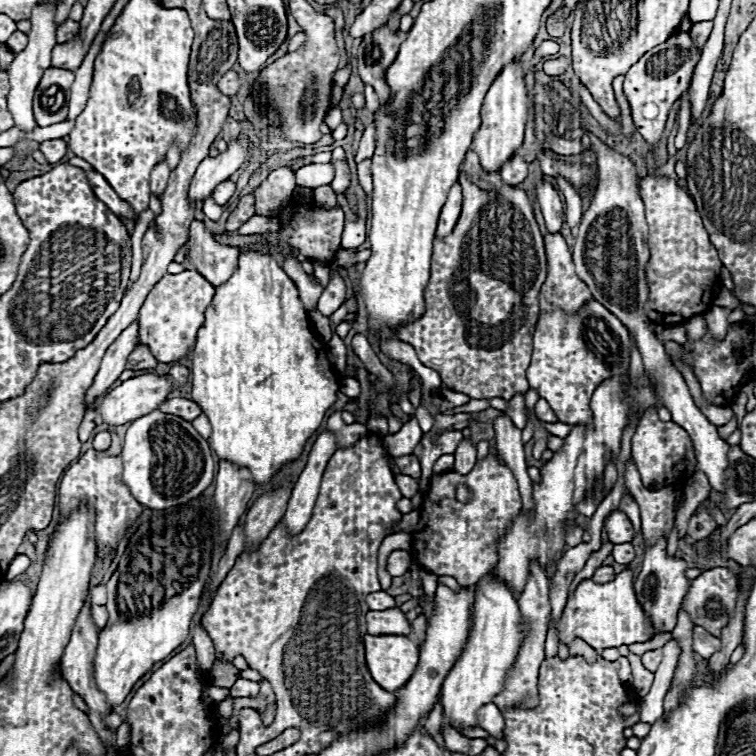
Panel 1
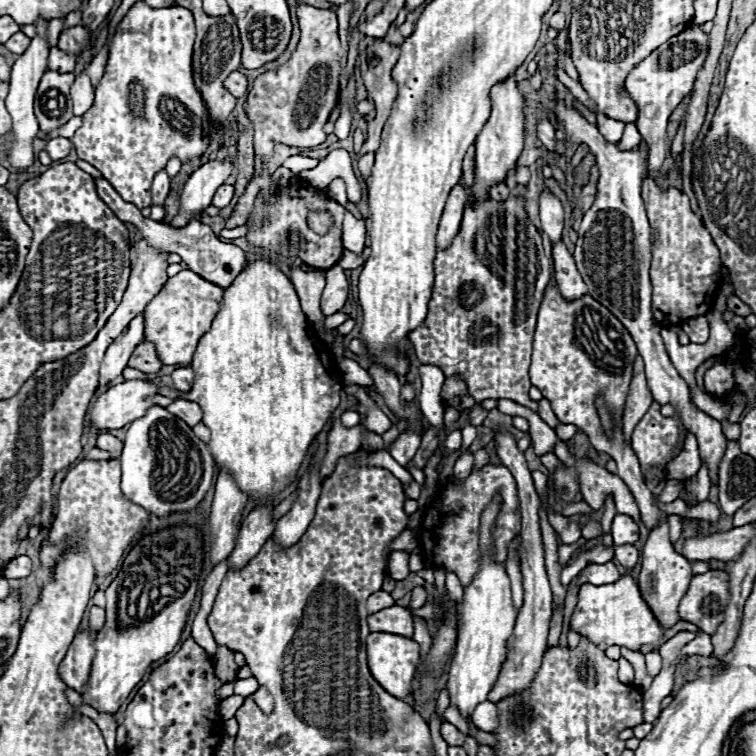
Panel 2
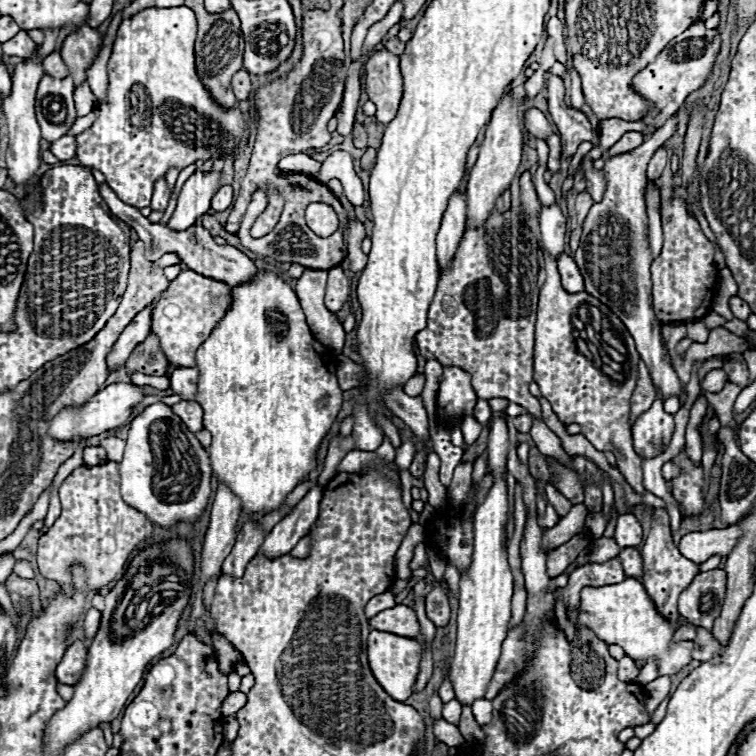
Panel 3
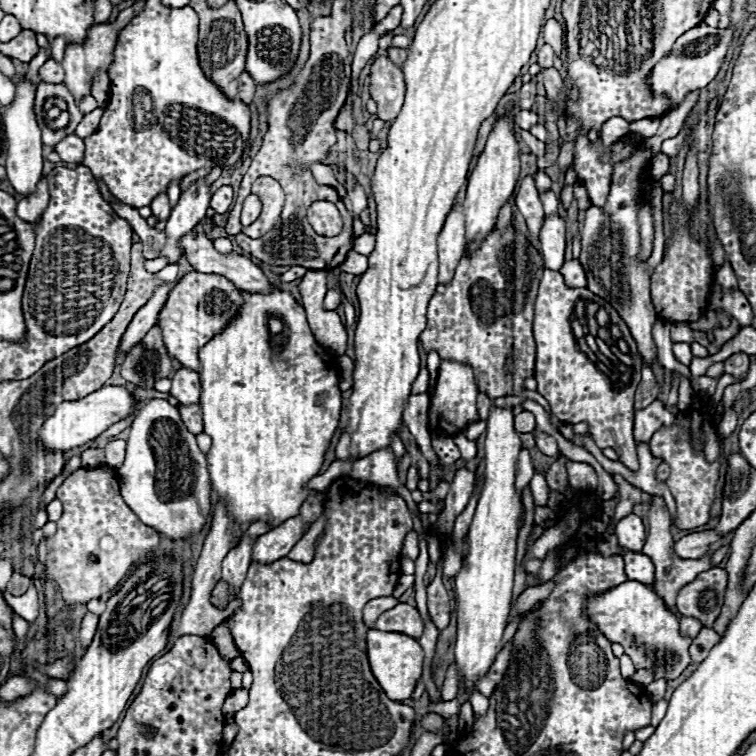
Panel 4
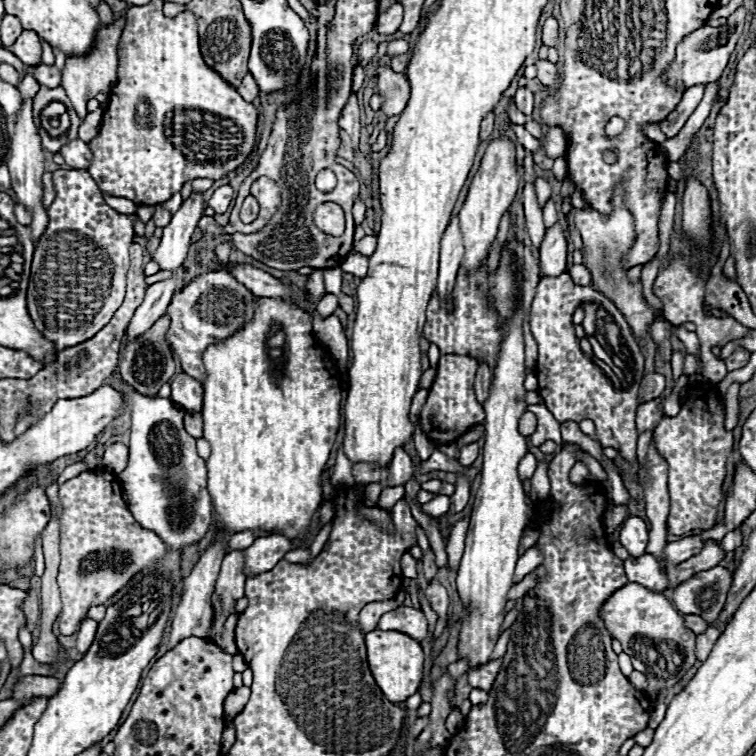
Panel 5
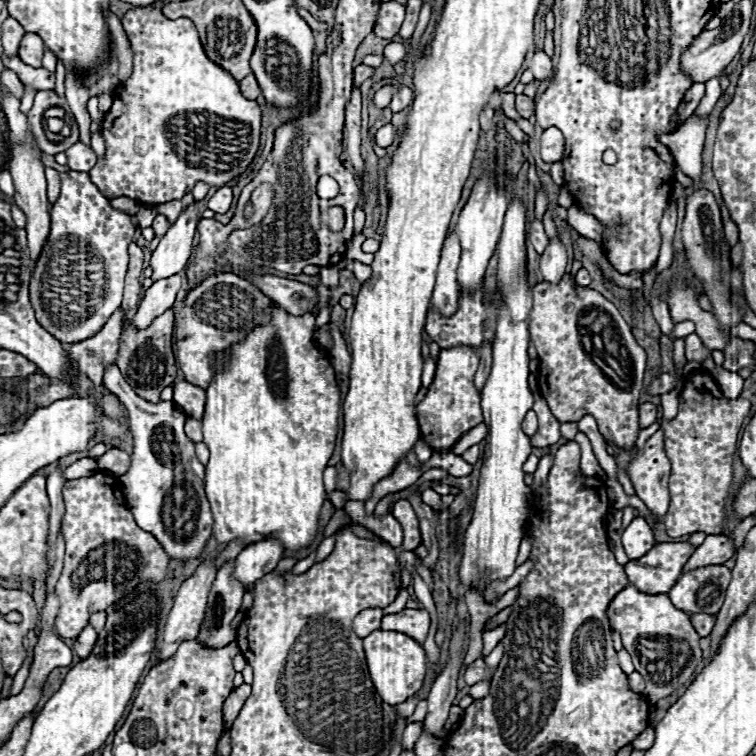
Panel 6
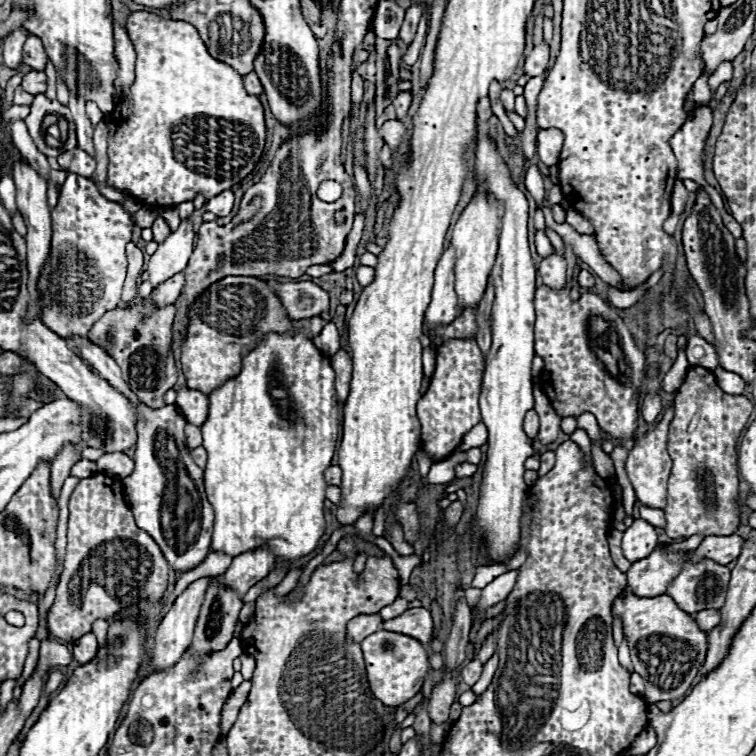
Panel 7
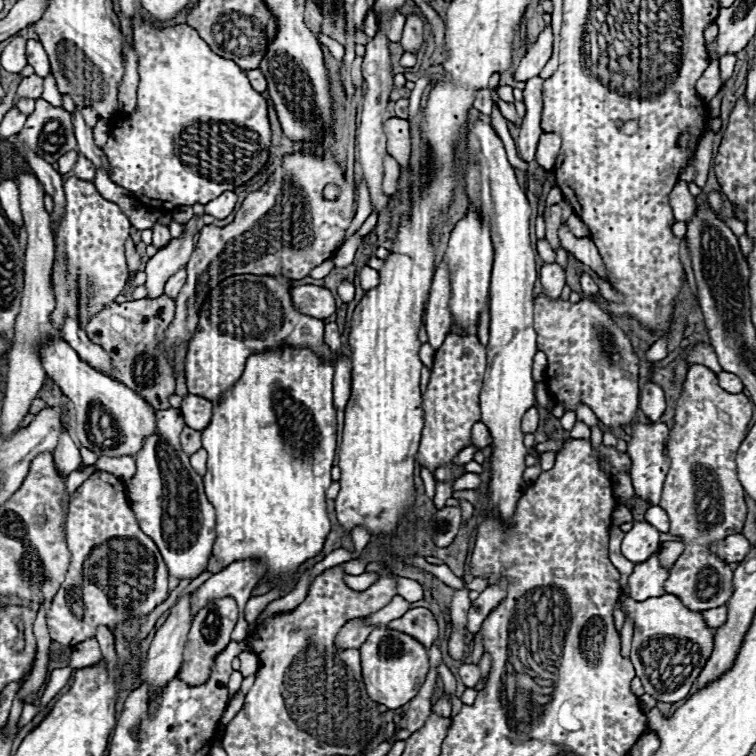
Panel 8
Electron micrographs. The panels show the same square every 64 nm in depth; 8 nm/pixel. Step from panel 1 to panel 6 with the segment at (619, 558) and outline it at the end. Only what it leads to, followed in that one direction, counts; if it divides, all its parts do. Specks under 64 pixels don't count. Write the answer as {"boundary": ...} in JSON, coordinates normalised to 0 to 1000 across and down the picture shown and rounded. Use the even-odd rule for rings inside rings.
{"boundary":[[[873,717],[847,741],[833,741],[825,754],[836,775],[852,786],[881,786],[894,772],[910,735],[915,735],[910,717]]]}

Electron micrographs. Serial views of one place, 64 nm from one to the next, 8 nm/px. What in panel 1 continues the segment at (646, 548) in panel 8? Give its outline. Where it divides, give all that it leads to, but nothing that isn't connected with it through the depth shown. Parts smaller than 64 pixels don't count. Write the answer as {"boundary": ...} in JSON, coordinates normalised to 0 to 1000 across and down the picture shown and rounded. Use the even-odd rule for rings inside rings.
{"boundary":[[[812,675],[807,680],[807,685],[802,688],[802,701],[804,701],[804,712],[810,720],[836,717],[836,712],[839,712],[839,698],[836,698],[831,683],[820,675]]]}

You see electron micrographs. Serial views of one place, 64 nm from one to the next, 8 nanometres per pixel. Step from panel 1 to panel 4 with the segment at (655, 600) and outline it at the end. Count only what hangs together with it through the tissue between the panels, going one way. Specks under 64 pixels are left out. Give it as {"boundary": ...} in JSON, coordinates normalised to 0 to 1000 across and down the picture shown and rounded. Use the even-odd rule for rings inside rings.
{"boundary":[[[862,653],[862,664],[860,664],[860,675],[857,675],[857,693],[860,693],[860,704],[857,704],[857,712],[854,712],[854,720],[852,720],[852,733],[862,738],[865,749],[868,749],[868,772],[862,775],[862,780],[878,794],[878,799],[892,810],[892,799],[894,799],[894,786],[897,780],[915,770],[926,757],[931,754],[939,754],[942,751],[942,730],[931,733],[929,738],[923,741],[902,741],[897,738],[892,730],[889,730],[889,706],[888,694],[889,688],[884,672],[881,672],[881,664],[876,656],[865,656]]]}

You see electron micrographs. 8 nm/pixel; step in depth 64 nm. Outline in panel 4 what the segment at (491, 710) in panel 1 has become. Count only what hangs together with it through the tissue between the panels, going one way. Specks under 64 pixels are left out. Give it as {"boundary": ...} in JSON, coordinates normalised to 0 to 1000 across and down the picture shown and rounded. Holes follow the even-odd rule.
{"boundary":[[[627,915],[627,918],[622,921],[622,931],[624,931],[627,942],[630,942],[630,944],[635,944],[635,947],[646,939],[646,923],[643,923],[643,921],[638,921],[635,915]]]}

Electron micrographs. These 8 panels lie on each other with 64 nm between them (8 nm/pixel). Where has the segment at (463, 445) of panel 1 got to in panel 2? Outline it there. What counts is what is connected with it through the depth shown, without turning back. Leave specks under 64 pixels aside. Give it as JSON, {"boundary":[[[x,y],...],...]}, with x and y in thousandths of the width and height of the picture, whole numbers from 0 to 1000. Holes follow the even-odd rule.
{"boundary":[[[611,598],[611,603],[601,614],[601,630],[608,638],[616,635],[622,630],[622,624],[624,624],[624,616],[627,616],[627,603],[622,598]]]}

